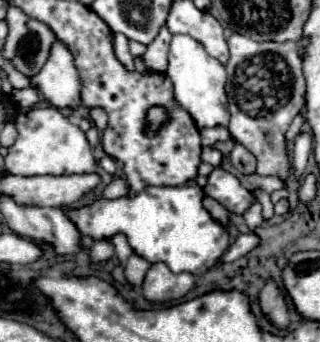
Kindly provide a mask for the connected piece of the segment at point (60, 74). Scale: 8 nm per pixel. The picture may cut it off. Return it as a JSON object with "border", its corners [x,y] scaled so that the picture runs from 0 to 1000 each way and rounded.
{"border":[[[169,123],[163,152],[125,216],[94,228],[125,257],[131,281],[175,316],[250,310],[250,234],[231,170],[194,123]]]}

